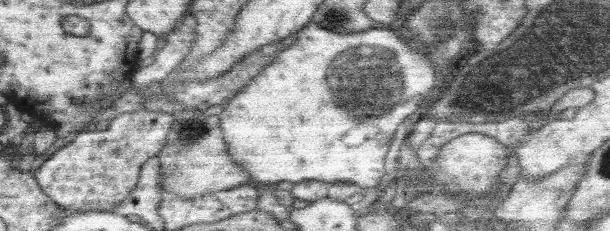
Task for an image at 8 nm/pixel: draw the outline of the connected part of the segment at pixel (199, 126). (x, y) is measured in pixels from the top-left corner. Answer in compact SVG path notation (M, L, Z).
M219 115L193 116L189 120L176 120L167 135L164 147L158 152L161 176L159 177L159 190L167 190L175 196L191 198L198 194L231 190L249 182L249 175L230 157L227 143L224 139L224 130L220 125Z

